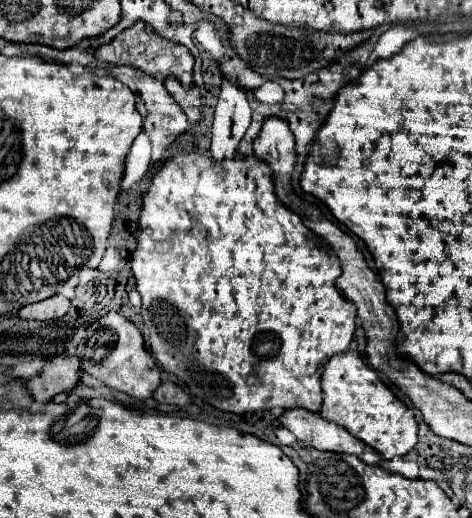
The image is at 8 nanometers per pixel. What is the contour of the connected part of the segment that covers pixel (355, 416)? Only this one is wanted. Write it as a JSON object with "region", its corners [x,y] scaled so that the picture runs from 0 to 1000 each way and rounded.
{"region":[[[758,674],[708,685],[682,720],[682,790],[678,801],[703,817],[733,824],[750,844],[792,863],[814,886],[860,878],[886,851],[886,817],[864,786],[805,736],[792,712],[775,701],[775,685]]]}

